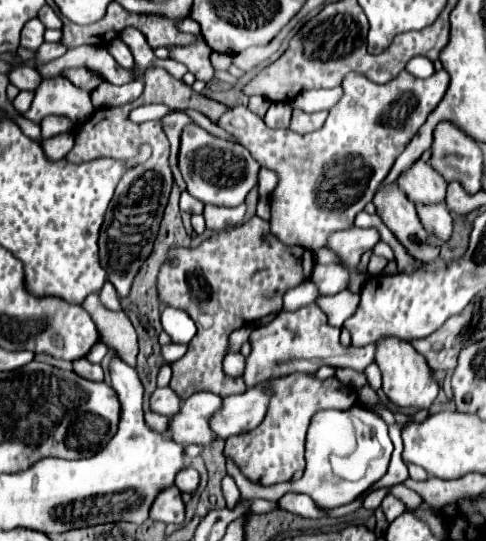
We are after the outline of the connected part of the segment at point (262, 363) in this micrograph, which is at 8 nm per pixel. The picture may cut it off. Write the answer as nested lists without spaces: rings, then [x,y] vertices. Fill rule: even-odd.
[[[306,305],[296,311],[280,311],[268,325],[256,327],[250,335],[252,353],[246,359],[244,383],[246,387],[254,387],[270,377],[284,377],[290,373],[316,373],[322,365],[330,367],[352,367],[356,371],[364,371],[370,363],[374,363],[376,345],[366,347],[344,347],[340,343],[340,331],[328,325],[324,311],[318,305]]]

